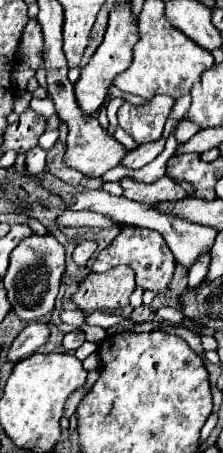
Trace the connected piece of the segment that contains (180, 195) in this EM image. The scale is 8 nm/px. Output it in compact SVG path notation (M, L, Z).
M163 177L155 183L137 183L133 179L123 179L121 187L127 199L139 201L139 203L151 203L151 205L157 205L163 201L181 201L187 197L183 187L179 187L169 177Z

